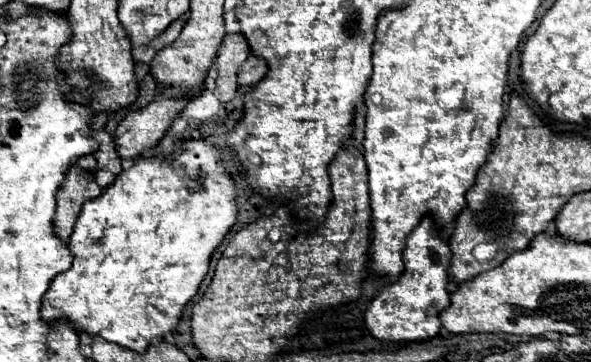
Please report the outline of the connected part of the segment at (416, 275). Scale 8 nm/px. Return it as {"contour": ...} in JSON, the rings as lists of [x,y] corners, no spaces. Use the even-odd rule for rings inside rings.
{"contour":[[[427,216],[421,220],[421,224],[409,234],[405,250],[403,250],[403,262],[405,270],[397,278],[397,282],[387,284],[379,296],[373,298],[365,312],[365,324],[373,338],[383,342],[415,342],[415,340],[427,340],[435,338],[441,330],[439,314],[449,306],[449,244],[441,238],[439,230],[433,228],[433,220]]]}

